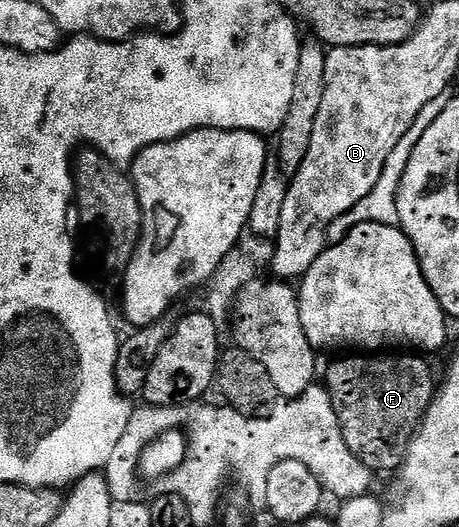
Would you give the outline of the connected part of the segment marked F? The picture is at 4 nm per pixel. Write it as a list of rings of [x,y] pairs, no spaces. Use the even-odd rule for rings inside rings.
[[[349,354],[346,360],[337,360],[323,372],[323,387],[329,392],[343,430],[343,442],[374,473],[396,473],[405,461],[409,443],[421,427],[421,419],[427,414],[435,395],[433,372],[421,354]]]

